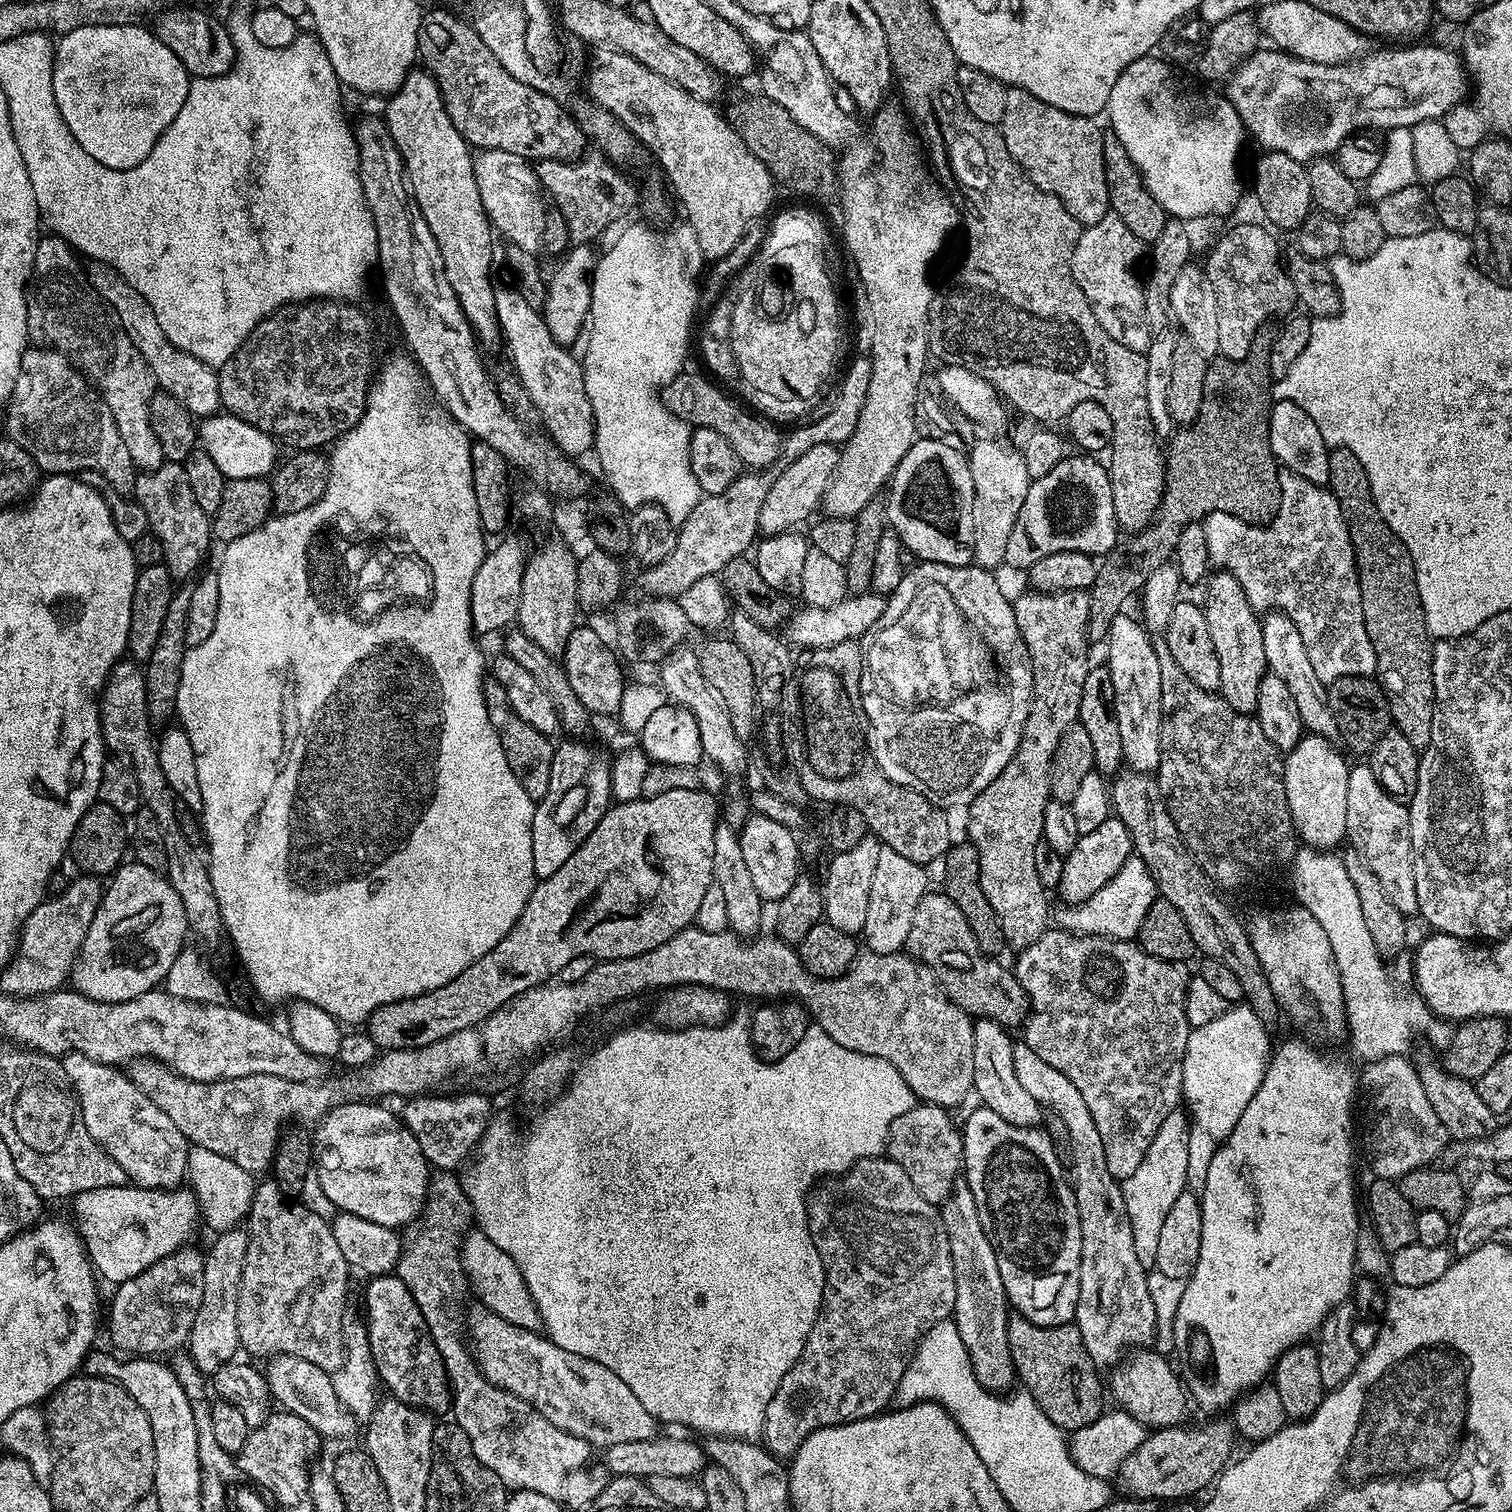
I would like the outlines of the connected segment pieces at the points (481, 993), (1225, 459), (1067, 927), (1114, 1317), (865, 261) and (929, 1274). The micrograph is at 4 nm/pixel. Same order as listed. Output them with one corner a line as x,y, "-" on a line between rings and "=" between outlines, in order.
700,788
694,790
670,790
666,794
658,794
658,798
635,799
628,800
625,804
613,803
608,812
598,822
598,826
594,826
594,830
588,835
586,842
582,842
582,846
578,846
578,850
574,850
574,854
570,854
569,860
555,874
550,874
550,878
540,880
537,883
535,890
532,891
530,898
526,902
526,910
522,910
522,914
518,918
518,922
510,930
510,934
506,934
506,938
502,938
502,942
498,942
498,946
494,946
494,950
482,954
482,958
478,958
470,966
466,966
466,970
462,970
462,974
458,974
458,978
446,982
446,986
438,986
438,990
430,990
426,994
418,994
405,1000
390,1002
375,1008
368,1015
366,1031
370,1038
374,1038
377,1049
384,1052
393,1052
394,1050
410,1050
411,1048
430,1046
430,1042
450,1038
450,1034
458,1034
458,1030
466,1030
483,1024
486,1018
490,1018
498,1009
512,1003
523,992
529,992
532,988
539,988
540,985
549,983
553,978
559,977
562,966
566,966
566,962
572,961
573,958
590,956
596,962
634,958
638,954
646,954
646,950
654,950
654,946
662,946
662,942
674,938
674,934
678,934
684,928
689,927
696,919
698,905
701,904
702,898
706,895
706,890
710,890
710,886
713,884
714,830
718,823
717,801
715,799
712,801
704,793
704,790
=
1266,323
1260,327
1258,334
1254,334
1254,342
1246,358
1241,360
1216,358
1209,363
1206,378
1202,382
1202,406
1198,410
1198,418
1187,430
1177,431
1171,437
1172,445
1166,448
1164,493
1156,515
1152,517
1151,524
1147,524
1141,532
1127,537
1128,545
1125,548
1123,546
1113,548
1097,567
1092,587
1087,591
1090,598
1090,618
1086,622
1089,641
1107,641
1110,622
1114,622
1114,618
1125,611
1124,603
1135,592
1137,595
1143,589
1146,578
1150,578
1150,574
1158,570
1158,566
1169,563
1173,559
1178,534
1186,525
1203,521
1204,517
1212,512
1233,516
1253,526
1267,525
1279,517
1281,469
1276,463
1276,455
1272,453
1268,437
1270,414
1274,403
1272,398
1274,377
1270,370
1270,350
1277,331
1275,323
=
1132,855
1130,859
1090,898
1080,904
1064,906
1060,913
1055,913
1056,920
1061,929
1077,936
1106,936
1109,940
1132,940
1137,935
1150,910
1150,906
1158,899
1156,883
1150,870
1142,863
1139,856
=
1014,1043
1014,1070
1030,1098
1034,1098
1041,1109
1062,1118
1070,1130
1071,1145
1074,1146
1070,1183
1082,1226
1080,1289
1074,1323
1082,1334
1086,1354
1090,1354
1097,1369
1111,1370
1125,1359
1129,1350
1151,1345
1156,1339
1154,1301
1150,1299
1148,1289
1149,1273
1142,1262
1138,1262
1134,1230
1130,1230
1130,1214
1126,1214
1121,1181
1110,1174
1110,1166
1106,1166
1106,1146
1102,1146
1102,1134
1098,1134
1094,1114
1090,1114
1082,1090
1078,1090
1062,1070
1054,1070
1047,1055
1040,1053
1039,1056
1036,1052
1039,1051
1033,1045
=
892,102
885,103
884,107
871,117
872,129
868,132
868,148
849,147
843,153
845,156
841,155
838,160
838,192
839,196
842,194
840,204
844,207
844,220
848,223
844,230
842,228
842,244
843,247
845,244
852,251
852,256
856,259
856,268
860,271
861,282
864,283
864,296
868,299
868,316
872,319
872,352
870,351
872,373
870,374
870,390
866,392
866,406
862,406
862,414
858,414
858,426
854,430
854,434
850,434
847,442
840,448
840,461
836,467
836,473
832,476
830,486
826,490
822,501
824,516
846,518
847,520
856,517
867,504
873,503
879,497
876,495
879,494
880,487
883,484
885,487
891,481
892,475
896,472
898,462
902,462
906,450
910,450
910,446
916,443
918,439
916,430
916,399
918,398
918,386
924,381
926,375
924,367
928,364
928,356
930,360
930,345
928,343
930,319
928,320
928,311
932,308
932,284
928,281
928,271
931,270
932,263
936,260
936,255
943,250
944,243
948,240
948,235
955,228
957,231
958,225
962,220
961,209
954,203
953,197
947,191
942,190
939,183
932,182
932,185
928,188
928,196
924,196
924,187
928,184
928,176
924,173
926,160
923,155
920,157
916,153
916,136
912,133
911,126
913,127
913,125
910,123
909,113
903,107
900,108
895,108
=
887,1155
868,1156
865,1160
858,1160
849,1172
825,1179
819,1186
813,1187
808,1198
808,1225
810,1234
814,1238
814,1246
824,1263
824,1303
822,1318
817,1318
814,1322
799,1358
782,1378
778,1390
774,1390
774,1398
770,1398
770,1406
766,1406
762,1440
770,1453
778,1458
794,1456
802,1442
814,1430
831,1424
848,1424
852,1420
865,1420
867,1416
879,1416
893,1403
904,1372
908,1369
909,1359
916,1351
921,1338
938,1322
949,1319
956,1310
954,1262
950,1258
950,1238
946,1234
946,1226
940,1217
939,1207
926,1202
926,1198
918,1194
914,1182
910,1182
906,1170
902,1170
898,1162
888,1159

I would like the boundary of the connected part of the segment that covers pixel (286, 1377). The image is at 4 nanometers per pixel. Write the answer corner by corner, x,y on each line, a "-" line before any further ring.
273,1356
267,1364
266,1375
272,1399
281,1409
304,1419
308,1427
319,1432
321,1437
355,1434
358,1421
346,1406
342,1406
338,1394
334,1392
334,1382
329,1372
314,1366
314,1362
306,1362
306,1358
297,1356

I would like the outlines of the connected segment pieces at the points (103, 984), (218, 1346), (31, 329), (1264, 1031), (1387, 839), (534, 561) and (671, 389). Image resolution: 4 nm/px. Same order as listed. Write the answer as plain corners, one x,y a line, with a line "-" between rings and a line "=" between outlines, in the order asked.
137,863
134,870
136,871
136,888
132,888
129,892
124,892
112,904
112,909
101,910
97,913
90,926
89,933
86,934
84,945
81,947
75,968
71,974
71,983
74,985
75,991
81,992
84,996
94,998
98,1002
126,1002
138,998
142,994
159,989
163,985
164,979
168,976
170,966
174,966
174,962
178,958
178,954
185,951
186,944
184,939
190,936
190,925
186,916
186,906
182,906
182,898
178,894
178,890
174,890
174,886
169,882
167,875
150,870
146,866
=
247,1227
226,1230
215,1237
212,1249
204,1258
204,1290
202,1306
194,1318
192,1333
186,1341
187,1355
205,1374
216,1372
227,1360
237,1359
241,1351
238,1334
238,1294
242,1286
242,1270
248,1261
250,1233
=
55,234
41,235
32,275
24,290
29,341
63,352
88,377
106,406
110,406
118,434
122,434
122,442
126,442
126,450
130,450
137,469
157,468
166,461
162,442
158,442
150,422
150,402
158,390
156,379
146,366
146,358
138,354
138,346
130,342
119,314
88,283
87,271
82,264
80,268
80,263
81,257
68,241
=
1246,1003
1225,1007
1222,1014
1215,1016
1210,1022
1192,1028
1186,1042
1186,1054
1182,1066
1182,1086
1184,1087
1183,1103
1189,1118
1190,1134
1190,1166
1186,1166
1188,1188
1199,1194
1206,1186
1206,1173
1210,1170
1210,1161
1214,1154
1226,1142
1226,1138
1238,1126
1238,1118
1242,1118
1242,1110
1250,1106
1258,1086
1262,1086
1262,1078
1270,1063
1270,1044
1268,1048
1269,1029
1260,1021
1258,1014
=
1367,764
1349,767
1346,782
1347,839
1364,859
1364,864
1374,870
1382,890
1390,902
1405,914
1418,913
1418,889
1414,882
1414,850
1410,842
1410,814
1407,804
1399,804
1374,778
1374,770
=
551,538
552,540
546,541
535,553
533,551
526,561
522,574
518,628
548,654
560,658
564,655
570,634
578,626
578,559
561,538
=
686,370
675,377
670,383
661,389
660,397
670,411
687,421
694,428
704,427
718,432
738,456
741,465
752,467
752,470
764,470
772,465
782,454
782,436
777,428
767,419
746,412
736,404
728,395
724,394
709,377
704,378
700,374
694,374

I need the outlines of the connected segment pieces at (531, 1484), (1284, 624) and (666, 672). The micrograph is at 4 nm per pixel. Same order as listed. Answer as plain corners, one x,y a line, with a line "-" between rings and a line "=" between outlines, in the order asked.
440,1170
431,1177
424,1211
403,1229
400,1262
394,1269
395,1275
406,1282
406,1290
414,1294
414,1302
418,1302
418,1310
422,1310
422,1316
426,1318
428,1333
438,1346
438,1354
448,1372
448,1383
454,1389
451,1415
456,1415
453,1416
455,1424
466,1430
476,1457
492,1468
506,1486
563,1497
569,1473
593,1459
594,1446
586,1438
554,1426
554,1422
530,1406
530,1402
492,1384
481,1372
466,1343
461,1324
462,1308
460,1312
460,1303
470,1292
460,1261
460,1243
464,1241
464,1233
474,1224
472,1203
464,1193
463,1183
452,1176
455,1175
451,1171
=
1269,611
1262,620
1262,646
1266,646
1268,672
1282,678
1290,694
1294,694
1294,703
1298,706
1305,729
1317,736
1335,737
1337,730
1334,714
1328,705
1328,685
1318,678
1310,662
1310,654
1306,654
1306,642
1302,642
1302,634
1298,634
1298,626
1294,626
1284,613
=
681,646
668,653
658,665
660,677
658,683
664,689
665,697
673,705
688,709
698,722
700,735
700,750
705,757
708,756
725,772
725,777
740,778
743,772
750,768
750,752
745,741
734,730
734,722
730,722
730,710
726,710
726,702
718,695
718,690
702,678
702,666
699,655
692,652
688,646

